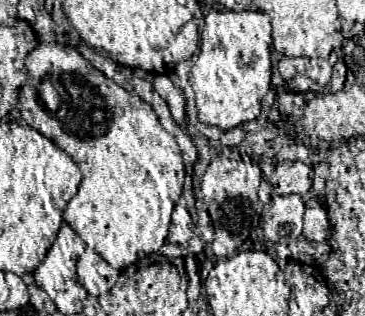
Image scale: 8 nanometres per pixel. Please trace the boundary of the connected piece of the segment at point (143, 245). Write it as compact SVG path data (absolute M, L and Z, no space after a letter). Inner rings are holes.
M41 42L27 54L27 58L23 58L23 66L29 82L19 88L17 100L21 118L29 128L53 140L75 160L77 166L81 166L81 184L77 194L63 210L63 220L109 266L115 266L115 270L123 270L135 258L159 250L159 246L167 238L171 212L181 198L185 176L181 152L177 148L175 138L159 126L149 104L145 104L139 96L131 96L103 72L95 70L95 66L85 62L85 58L71 46L61 46L57 42ZM43 78L51 78L55 90L59 92L57 110L47 110L37 94L37 84Z

